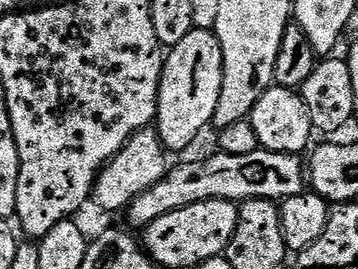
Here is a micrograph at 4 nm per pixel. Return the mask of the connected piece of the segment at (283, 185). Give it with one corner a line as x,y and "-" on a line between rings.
259,148
249,155
225,155
218,151
204,161
187,161
184,165
172,164
167,170
167,177
161,183
153,183
145,195
137,195
126,210
128,217
138,227
153,223
153,219
161,219
161,215
169,215
169,211
181,211
181,207
189,207
189,203
201,203
205,199
225,199
242,203
260,197
266,201
282,203
287,198
304,192
309,177
305,165
294,153
278,153

